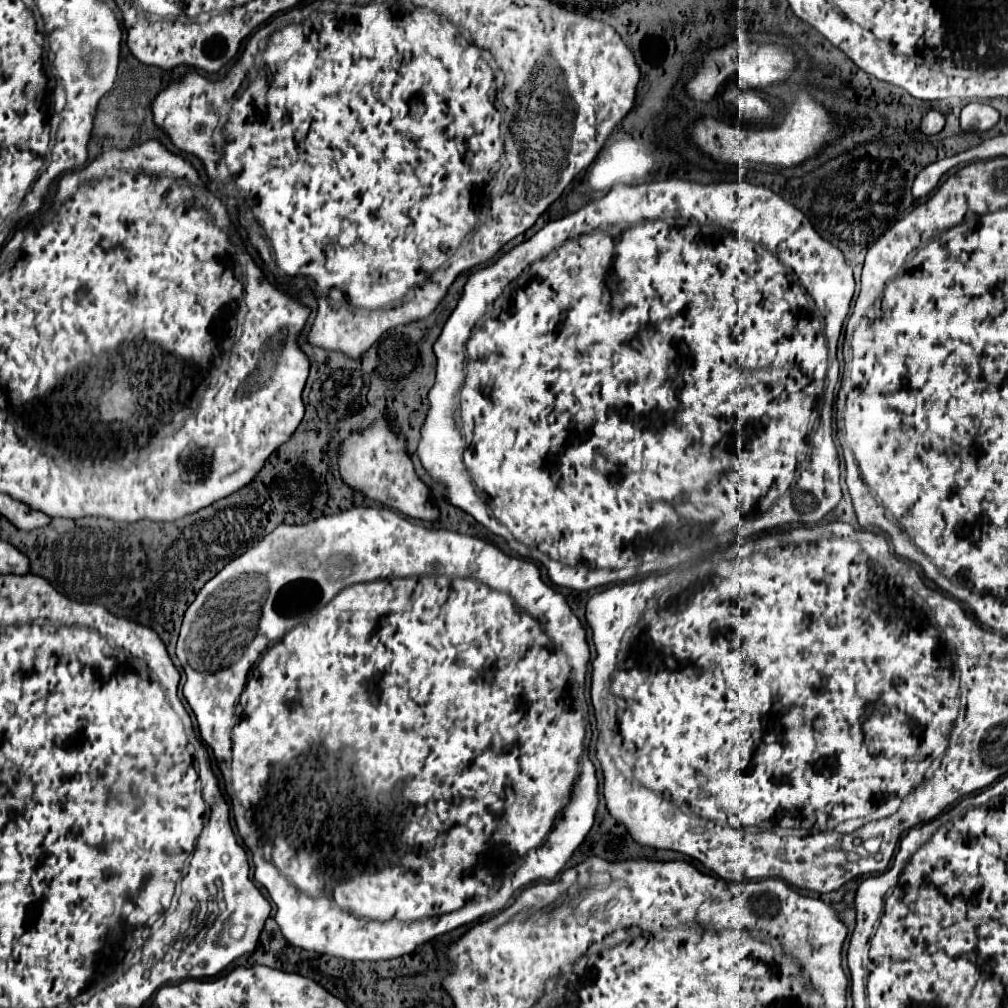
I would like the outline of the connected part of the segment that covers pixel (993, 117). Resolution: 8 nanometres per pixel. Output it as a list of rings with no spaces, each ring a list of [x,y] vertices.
[[[969,103],[961,111],[961,129],[967,133],[985,133],[999,123],[999,111],[987,103]]]

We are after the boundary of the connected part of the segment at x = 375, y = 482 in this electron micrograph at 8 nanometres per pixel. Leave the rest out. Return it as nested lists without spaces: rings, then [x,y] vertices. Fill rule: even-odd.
[[[377,419],[369,425],[369,429],[353,433],[349,439],[343,441],[339,455],[339,471],[349,487],[365,491],[369,499],[395,507],[407,517],[427,521],[435,521],[439,517],[439,509],[431,501],[427,485],[413,471],[411,459],[407,459],[403,437],[395,435],[385,419]]]

